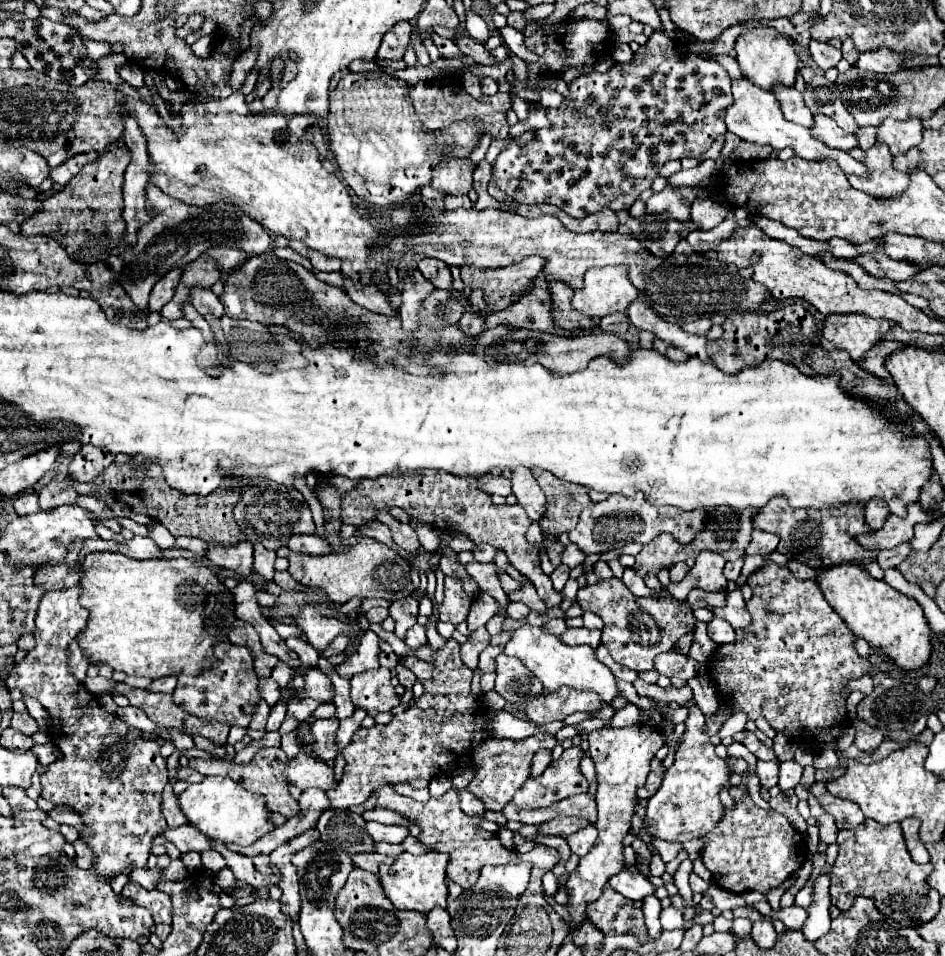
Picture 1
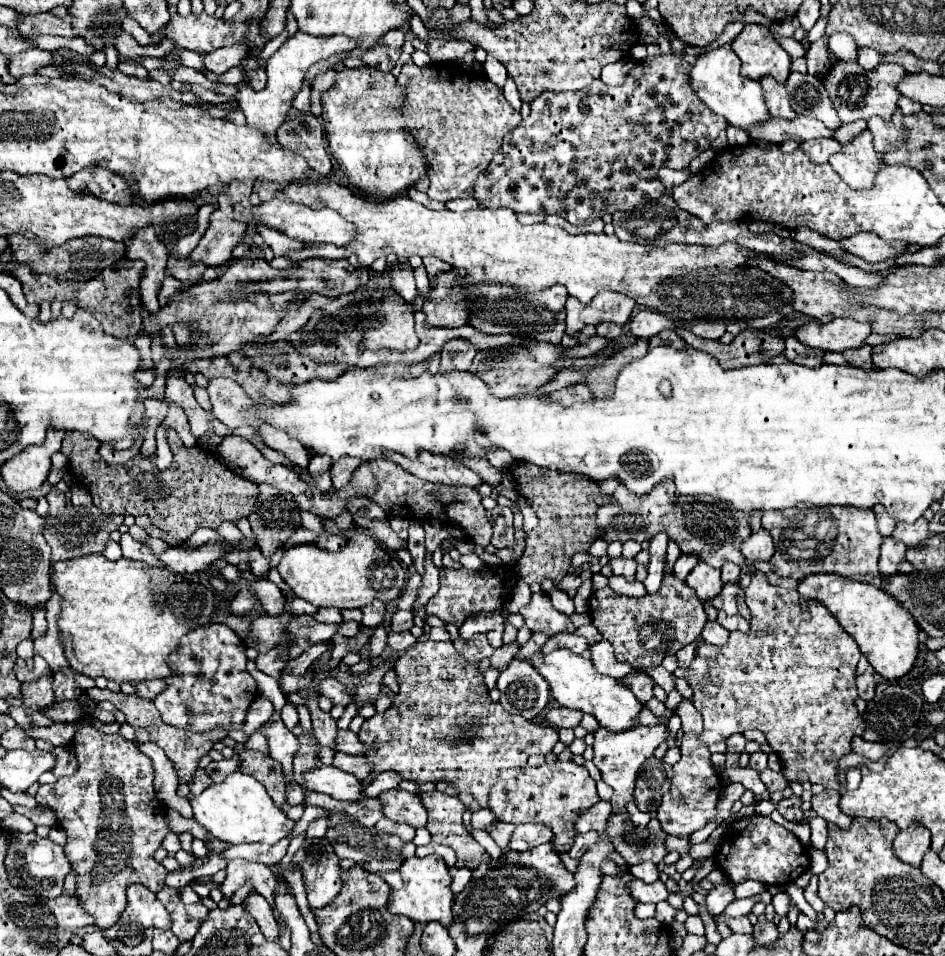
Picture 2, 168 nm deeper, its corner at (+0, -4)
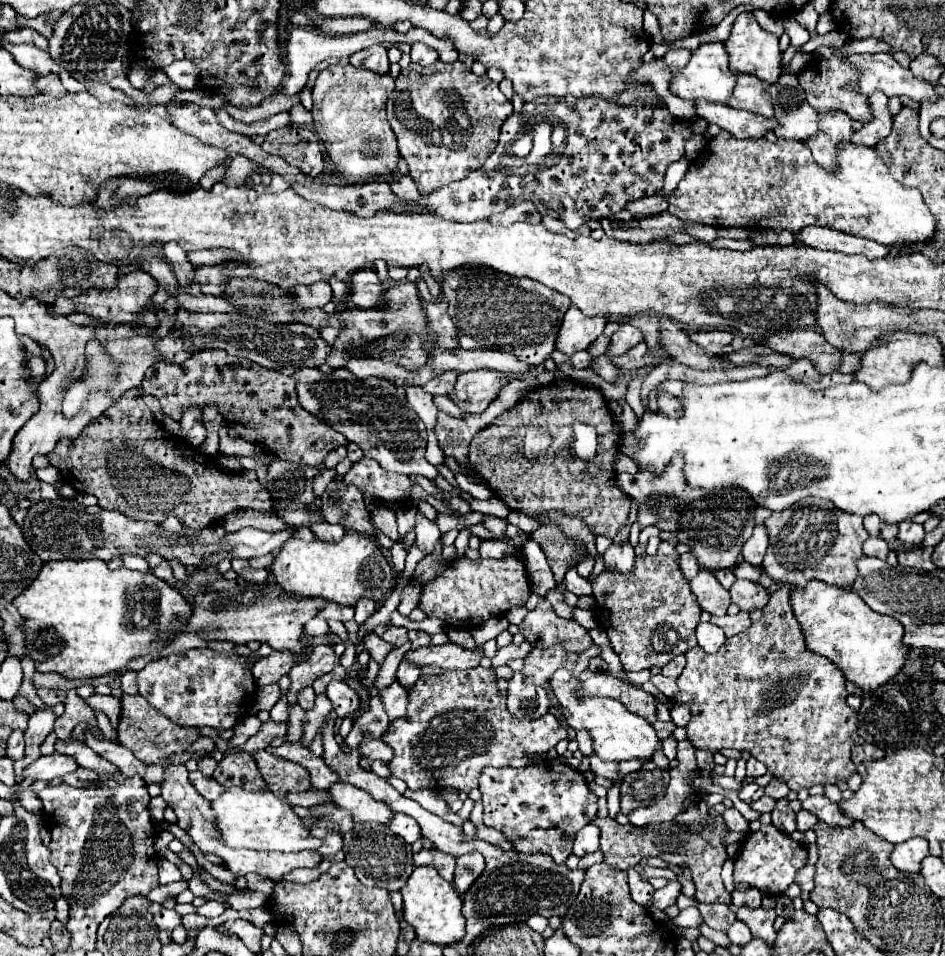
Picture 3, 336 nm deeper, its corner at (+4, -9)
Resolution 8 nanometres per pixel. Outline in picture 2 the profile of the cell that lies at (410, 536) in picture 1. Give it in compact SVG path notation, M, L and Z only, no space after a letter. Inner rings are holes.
M354 498L348 504L348 512L352 514L352 518L354 518L354 522L358 526L368 528L392 552L398 552L398 550L406 548L406 540L396 536L396 532L388 524L388 516L384 514L384 510L380 506L372 504L372 500L368 500L368 498Z

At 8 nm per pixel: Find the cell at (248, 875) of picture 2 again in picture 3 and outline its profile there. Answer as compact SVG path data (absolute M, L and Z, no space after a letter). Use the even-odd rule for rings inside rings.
M208 901L202 907L198 907L196 913L202 915L202 917L218 917L218 915L224 913L224 905L218 903L218 901Z

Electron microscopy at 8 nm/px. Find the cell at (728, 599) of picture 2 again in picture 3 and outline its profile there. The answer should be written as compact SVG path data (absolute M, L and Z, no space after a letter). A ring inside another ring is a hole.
M738 579L732 585L730 595L732 595L732 603L736 603L740 609L744 609L748 613L752 609L762 609L768 603L768 597L770 597L766 587L752 583L752 581L744 581L744 579Z

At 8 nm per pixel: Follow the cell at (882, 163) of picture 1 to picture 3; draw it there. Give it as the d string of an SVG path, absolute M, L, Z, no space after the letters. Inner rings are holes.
M818 111L818 119L820 119L820 133L816 133L816 137L810 137L804 143L812 151L818 165L822 165L826 171L836 171L838 167L836 147L842 141L850 141L854 133L852 129L854 121L846 113L840 113L840 111L832 111L832 113Z

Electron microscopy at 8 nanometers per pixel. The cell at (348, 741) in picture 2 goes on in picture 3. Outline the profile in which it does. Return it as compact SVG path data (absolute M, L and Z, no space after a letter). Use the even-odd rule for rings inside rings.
M372 739L372 741L362 741L358 751L364 755L364 757L370 757L370 759L382 759L382 761L392 761L392 747L386 745L382 739Z

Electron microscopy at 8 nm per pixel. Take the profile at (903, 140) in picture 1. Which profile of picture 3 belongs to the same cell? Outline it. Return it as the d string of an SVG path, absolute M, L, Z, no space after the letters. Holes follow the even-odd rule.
M872 93L872 97L868 97L868 105L872 105L872 121L864 123L862 129L852 135L854 145L876 147L876 143L890 133L892 115L886 103L888 103L888 97L884 97L884 93Z

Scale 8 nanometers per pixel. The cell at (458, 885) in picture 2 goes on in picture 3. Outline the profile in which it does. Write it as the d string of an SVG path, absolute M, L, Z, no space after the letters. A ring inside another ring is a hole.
M472 851L472 853L460 855L456 859L456 877L454 877L454 887L458 889L458 893L464 893L480 877L480 871L484 871L484 867L486 863L482 853Z

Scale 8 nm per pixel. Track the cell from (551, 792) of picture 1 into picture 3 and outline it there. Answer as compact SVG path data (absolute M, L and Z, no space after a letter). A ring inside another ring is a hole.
M556 759L530 763L522 769L486 767L480 775L484 803L484 823L508 835L514 851L548 853L556 863L564 863L572 853L574 835L596 817L598 797L590 793L580 771Z

